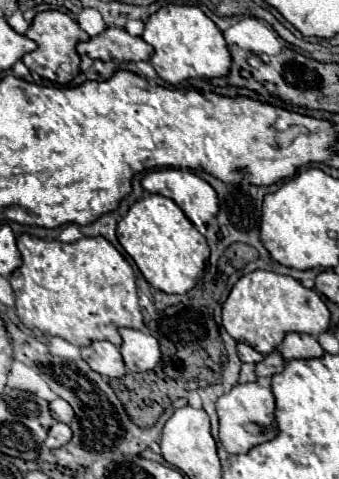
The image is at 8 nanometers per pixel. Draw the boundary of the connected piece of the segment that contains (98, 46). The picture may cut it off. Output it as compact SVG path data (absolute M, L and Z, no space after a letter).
M107 27L87 43L77 43L77 53L101 61L147 61L153 53L153 47L141 37L129 35L125 29Z

